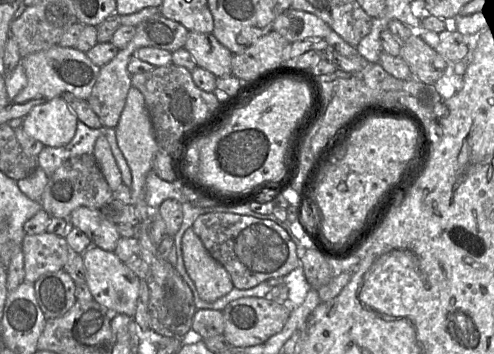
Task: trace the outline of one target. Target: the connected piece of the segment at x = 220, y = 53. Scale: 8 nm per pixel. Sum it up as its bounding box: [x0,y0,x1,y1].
[184,32,233,78]

